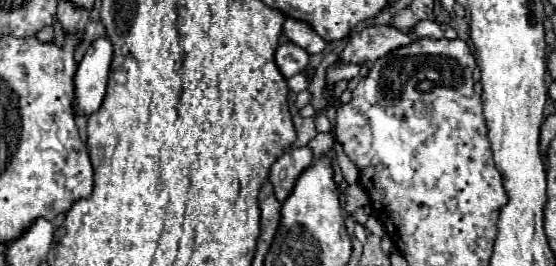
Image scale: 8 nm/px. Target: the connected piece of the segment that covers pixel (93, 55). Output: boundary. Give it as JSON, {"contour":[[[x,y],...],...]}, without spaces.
{"contour":[[[97,37],[85,51],[75,73],[75,109],[91,115],[101,107],[107,89],[113,45],[107,37]]]}

